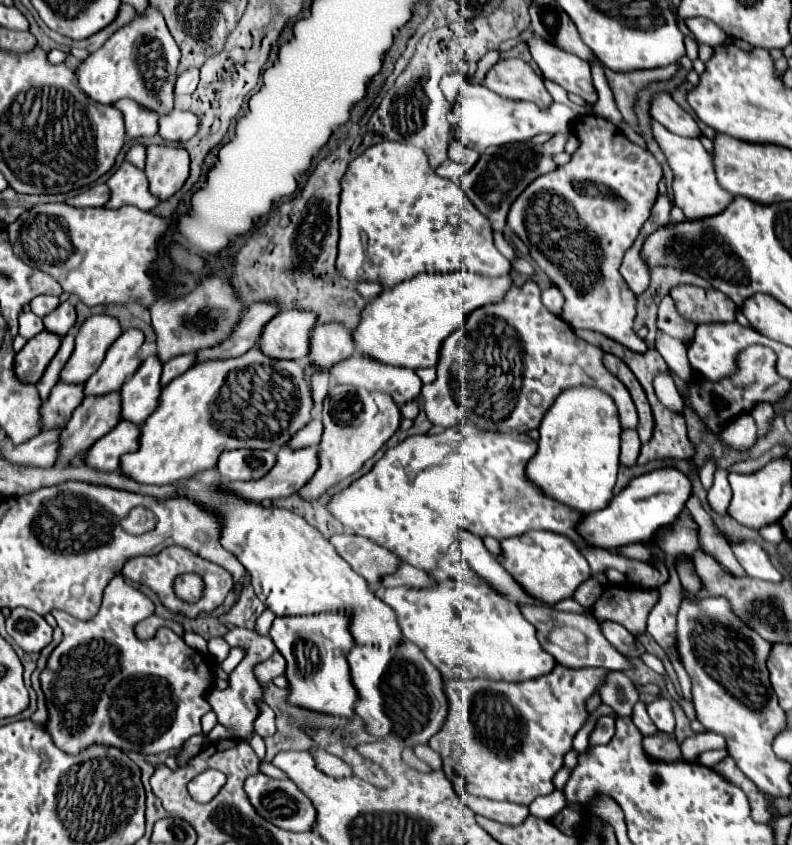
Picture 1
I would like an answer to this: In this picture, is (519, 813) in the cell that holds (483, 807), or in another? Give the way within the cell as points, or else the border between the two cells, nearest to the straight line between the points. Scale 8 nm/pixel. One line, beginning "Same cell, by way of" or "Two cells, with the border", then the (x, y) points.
Same cell, by way of (501, 808)

